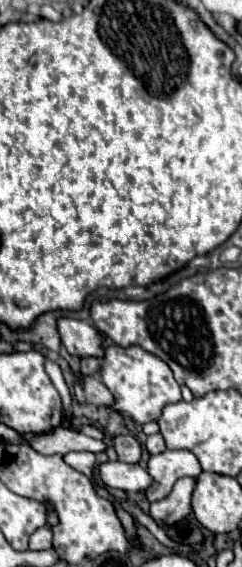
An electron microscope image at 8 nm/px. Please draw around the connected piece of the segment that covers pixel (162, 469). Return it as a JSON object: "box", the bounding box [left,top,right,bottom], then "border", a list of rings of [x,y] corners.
{"box":[145,451,201,503],"border":[[[163,451],[153,455],[147,465],[149,475],[153,477],[153,485],[145,491],[149,503],[165,499],[173,489],[175,481],[181,477],[197,477],[201,473],[201,465],[191,451]]]}

